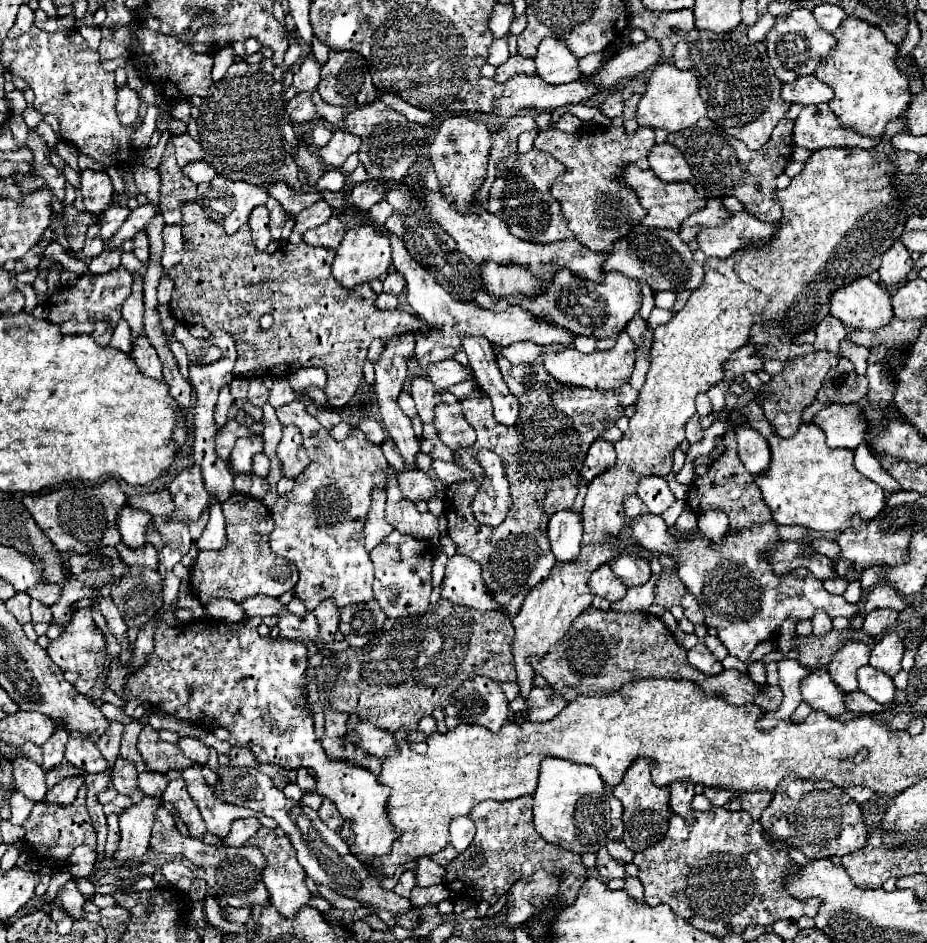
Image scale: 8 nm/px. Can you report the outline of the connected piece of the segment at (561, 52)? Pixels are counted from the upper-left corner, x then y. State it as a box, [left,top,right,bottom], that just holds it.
[533,36,581,84]

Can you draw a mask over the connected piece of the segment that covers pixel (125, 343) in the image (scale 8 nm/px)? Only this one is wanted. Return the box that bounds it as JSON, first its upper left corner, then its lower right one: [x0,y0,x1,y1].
[109,318,131,354]

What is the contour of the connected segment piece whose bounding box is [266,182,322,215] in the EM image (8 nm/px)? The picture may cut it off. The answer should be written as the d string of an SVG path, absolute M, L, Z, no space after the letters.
M284 182L277 184L269 184L266 186L270 197L275 198L284 208L287 213L297 215L301 210L313 205L322 199L320 192L296 193L287 186Z

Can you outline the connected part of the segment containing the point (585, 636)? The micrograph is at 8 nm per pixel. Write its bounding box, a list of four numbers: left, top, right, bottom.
[531,606,765,706]

